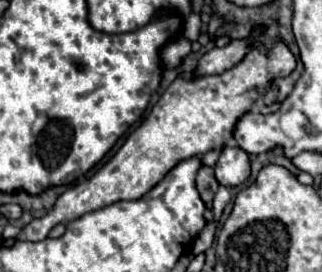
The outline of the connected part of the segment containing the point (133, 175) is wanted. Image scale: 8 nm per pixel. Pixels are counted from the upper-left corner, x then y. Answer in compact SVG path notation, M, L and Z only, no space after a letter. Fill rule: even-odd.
M277 42L263 54L253 50L251 54L247 52L237 66L225 70L223 74L203 78L175 78L145 122L129 134L115 156L89 180L67 188L59 196L55 208L43 218L31 220L19 232L17 240L39 242L45 240L49 230L59 222L75 220L81 214L99 210L119 200L137 200L181 160L227 146L233 140L233 130L239 118L253 108L253 104L263 96L273 80L289 76L295 70L295 64L297 60L291 50L283 42Z

